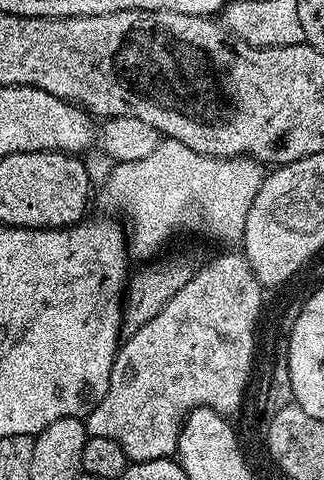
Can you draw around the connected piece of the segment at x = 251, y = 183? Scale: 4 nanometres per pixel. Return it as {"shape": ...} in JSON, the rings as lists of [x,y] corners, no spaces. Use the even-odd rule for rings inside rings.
{"shape":[[[168,138],[161,139],[155,150],[147,154],[147,158],[122,164],[114,163],[112,167],[105,185],[101,188],[101,208],[105,211],[102,213],[125,216],[128,247],[136,259],[138,256],[141,260],[146,259],[145,261],[156,257],[156,252],[176,232],[198,232],[209,240],[222,240],[223,243],[229,244],[225,246],[233,246],[236,240],[238,243],[245,235],[251,202],[255,202],[255,194],[259,194],[267,175],[266,165],[252,156],[204,156],[191,150],[191,146],[183,146],[183,142]]]}

